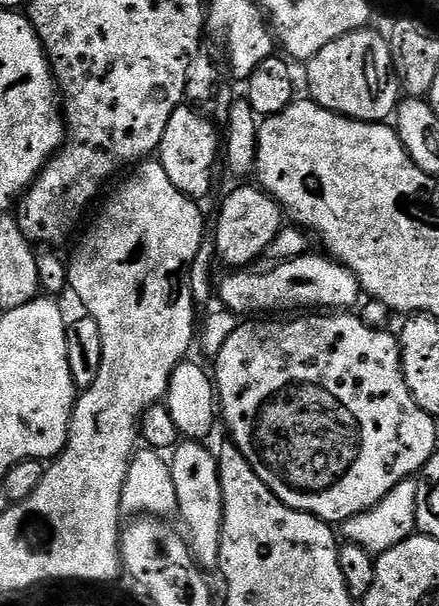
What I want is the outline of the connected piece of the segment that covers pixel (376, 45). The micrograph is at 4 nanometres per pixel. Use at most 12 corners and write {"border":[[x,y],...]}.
{"border":[[369,30],[308,60],[307,95],[364,123],[397,110],[388,38]]}

